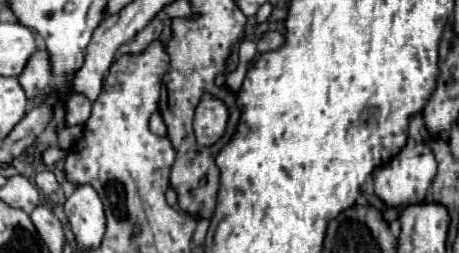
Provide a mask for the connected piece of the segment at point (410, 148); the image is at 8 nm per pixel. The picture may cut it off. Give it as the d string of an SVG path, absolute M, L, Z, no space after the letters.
M409 137L405 147L393 159L389 159L381 167L375 167L375 171L371 173L371 179L375 185L375 193L389 207L405 207L411 203L423 203L425 201L435 173L437 173L437 163L435 163L431 147L425 141L415 141Z

